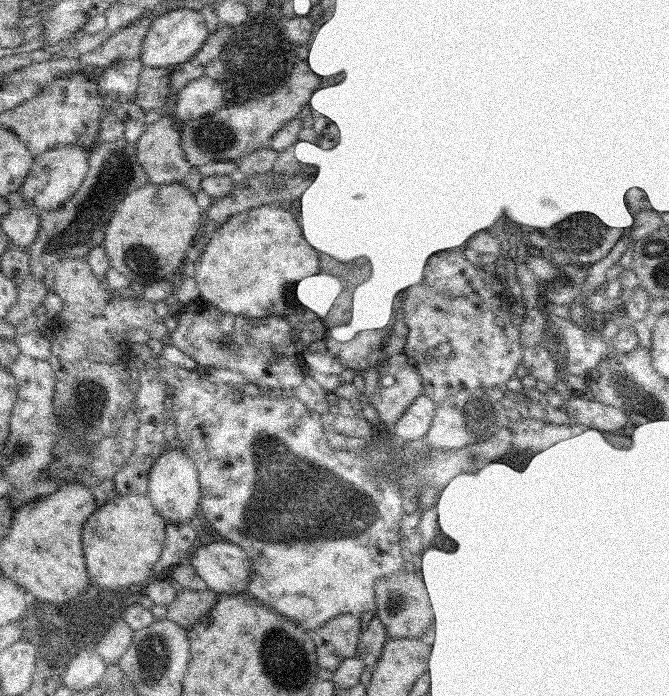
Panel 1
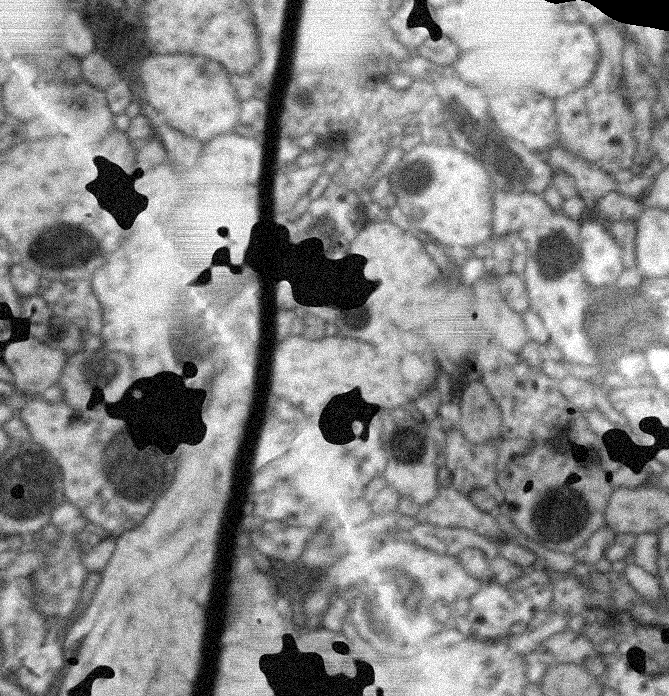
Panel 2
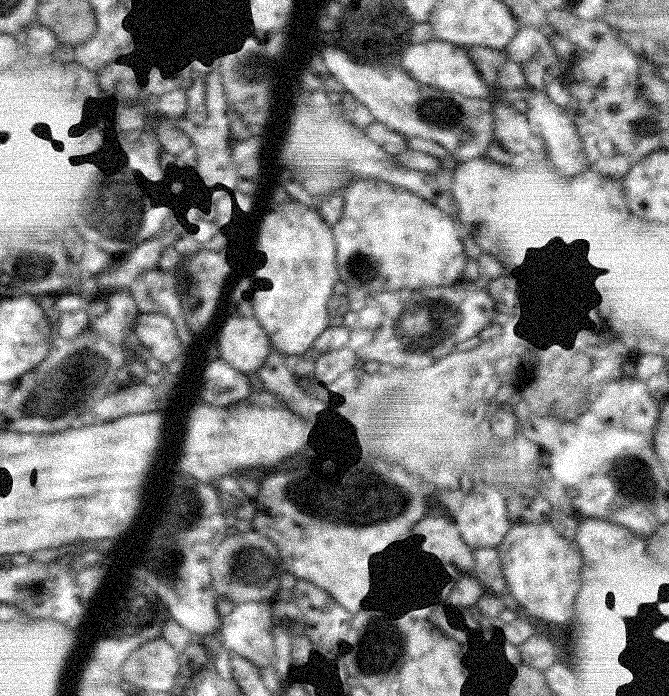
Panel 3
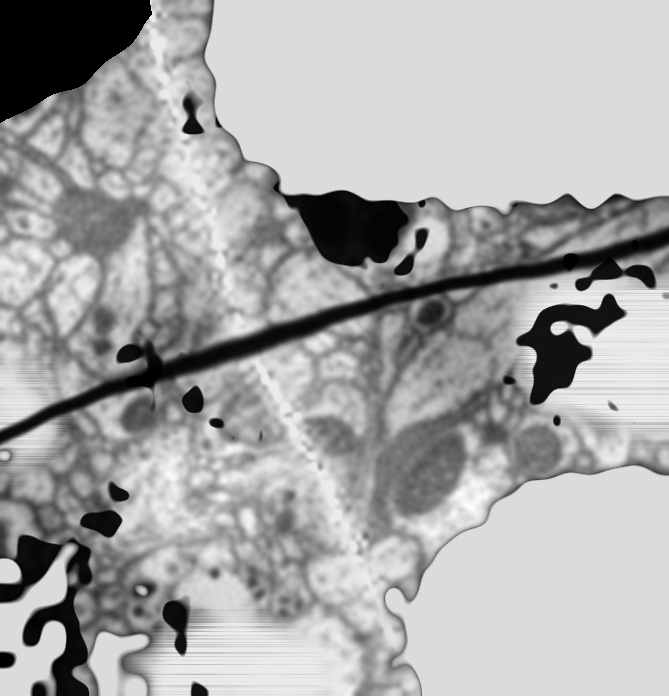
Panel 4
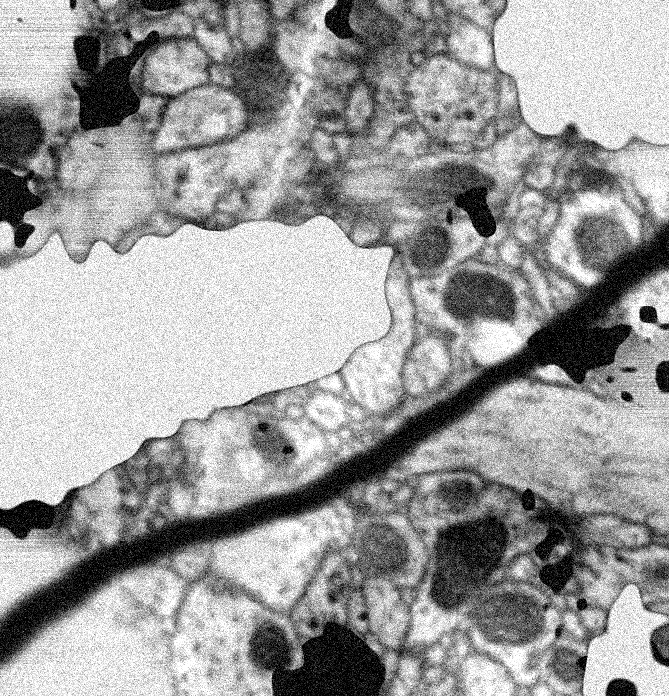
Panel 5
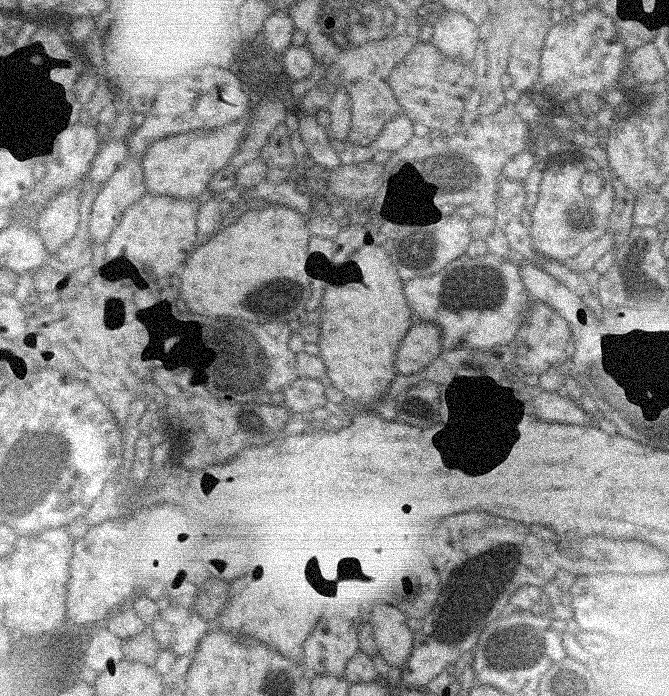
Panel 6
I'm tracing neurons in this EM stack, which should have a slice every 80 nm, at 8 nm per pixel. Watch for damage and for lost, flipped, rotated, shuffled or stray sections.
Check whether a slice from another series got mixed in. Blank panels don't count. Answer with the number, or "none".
none

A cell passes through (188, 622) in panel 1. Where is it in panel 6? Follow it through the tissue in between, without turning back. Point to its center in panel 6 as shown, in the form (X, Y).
(213, 596)

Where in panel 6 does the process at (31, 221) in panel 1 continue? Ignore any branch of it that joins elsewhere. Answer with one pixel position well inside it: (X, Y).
(19, 248)

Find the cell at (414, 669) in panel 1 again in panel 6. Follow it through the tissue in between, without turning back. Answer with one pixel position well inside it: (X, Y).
(395, 641)

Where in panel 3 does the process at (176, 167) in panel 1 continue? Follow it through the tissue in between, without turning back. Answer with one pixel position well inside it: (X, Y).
(514, 145)

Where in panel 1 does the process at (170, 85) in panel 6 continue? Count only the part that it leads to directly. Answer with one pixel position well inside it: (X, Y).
(206, 96)

